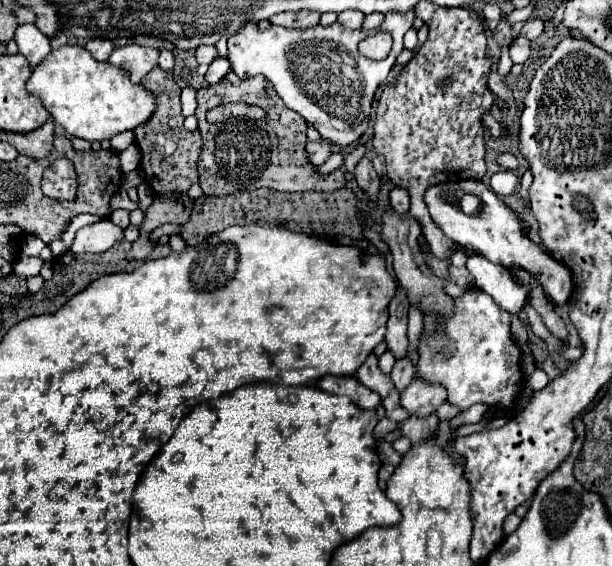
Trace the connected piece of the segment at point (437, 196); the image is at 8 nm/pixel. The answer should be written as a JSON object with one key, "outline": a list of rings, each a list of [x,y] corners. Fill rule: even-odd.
{"outline":[[[462,180],[462,182],[444,182],[444,184],[436,184],[430,186],[424,194],[424,202],[430,210],[432,220],[440,226],[440,230],[456,244],[460,244],[462,248],[468,248],[470,252],[482,254],[486,256],[490,262],[500,264],[500,266],[522,266],[524,270],[528,270],[530,274],[536,276],[536,280],[540,282],[540,286],[544,288],[546,296],[554,302],[554,304],[564,304],[570,294],[572,294],[572,278],[570,278],[570,270],[566,270],[566,266],[558,264],[552,256],[544,254],[540,250],[538,244],[534,244],[530,238],[526,238],[522,234],[522,226],[520,220],[516,218],[516,214],[512,212],[512,208],[508,208],[482,180]],[[462,194],[476,194],[480,198],[480,210],[478,214],[464,214],[460,208],[460,196]]]}

